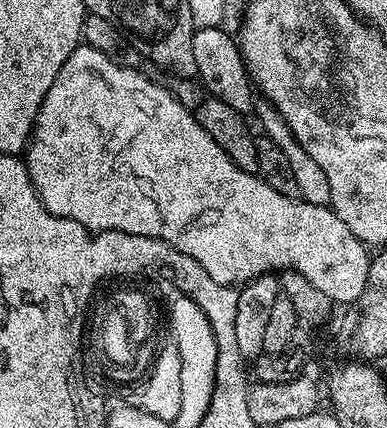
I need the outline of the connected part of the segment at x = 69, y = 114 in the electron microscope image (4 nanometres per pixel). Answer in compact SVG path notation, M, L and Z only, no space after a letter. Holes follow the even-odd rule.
M80 43L73 51L73 55L69 55L69 59L65 59L65 67L61 67L61 71L57 71L57 79L53 79L53 87L49 87L49 91L41 103L39 114L35 120L35 130L31 132L31 140L28 141L25 150L25 164L27 166L27 173L31 176L31 186L37 191L37 195L41 199L43 206L45 206L46 209L53 215L64 217L65 219L73 219L77 223L81 223L84 227L92 231L98 231L100 233L104 233L105 231L125 231L129 235L145 235L146 237L156 237L157 239L161 239L165 243L172 245L172 247L174 247L177 251L181 251L185 255L189 255L189 259L193 259L201 267L205 267L205 271L209 271L209 279L213 279L222 285L239 287L248 281L252 281L255 277L271 275L276 271L292 269L293 271L299 272L301 275L309 279L309 282L312 283L313 286L317 287L318 290L323 291L332 303L339 304L340 301L341 304L348 304L347 306L350 306L352 303L358 302L361 291L365 291L365 283L367 282L367 276L369 275L369 263L371 262L371 257L369 256L368 246L364 244L364 242L359 241L357 239L357 235L353 231L349 231L349 227L345 227L345 223L341 223L339 216L336 215L330 207L325 205L314 205L313 203L309 203L308 201L304 201L302 199L296 199L295 197L287 197L281 191L277 191L273 187L269 187L269 183L263 180L258 173L250 173L241 167L237 167L237 163L233 163L233 159L229 159L229 155L225 155L223 148L221 148L220 145L205 132L205 127L201 127L201 123L197 123L194 112L186 109L186 107L167 90L166 84L159 82L158 85L157 82L150 81L145 74L138 73L137 70L138 68L130 65L117 64L112 57L106 57L104 53L97 51L93 47L89 47L85 43ZM167 213L191 213L191 221L199 221L199 225L191 225L191 229L167 229Z

